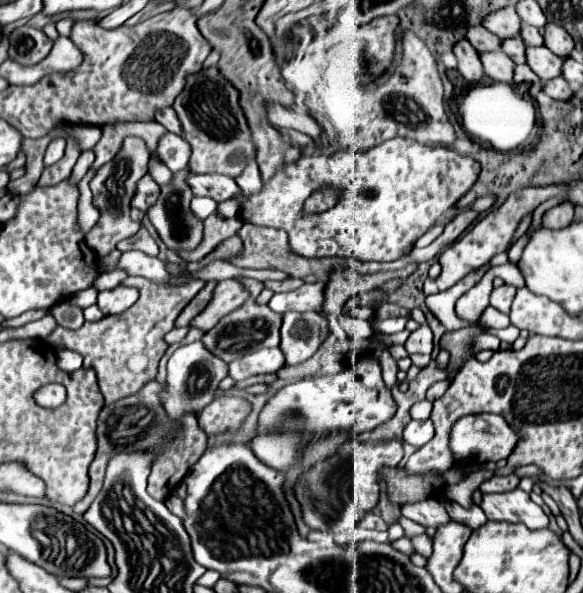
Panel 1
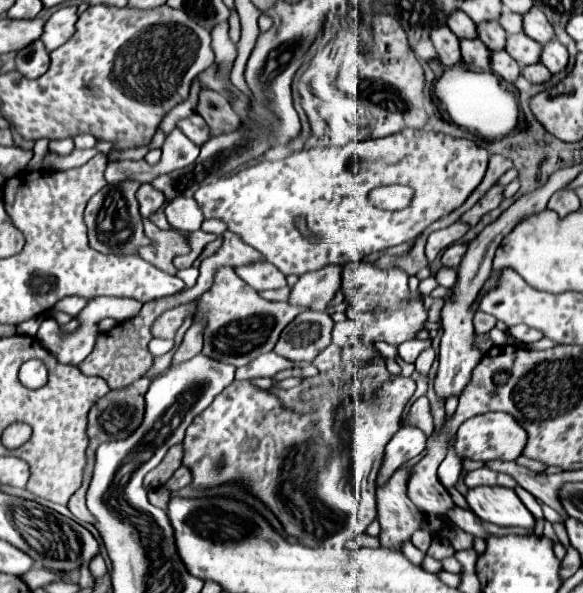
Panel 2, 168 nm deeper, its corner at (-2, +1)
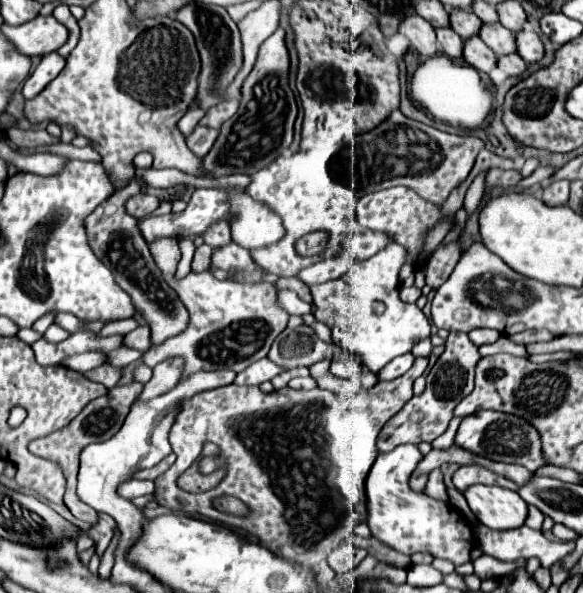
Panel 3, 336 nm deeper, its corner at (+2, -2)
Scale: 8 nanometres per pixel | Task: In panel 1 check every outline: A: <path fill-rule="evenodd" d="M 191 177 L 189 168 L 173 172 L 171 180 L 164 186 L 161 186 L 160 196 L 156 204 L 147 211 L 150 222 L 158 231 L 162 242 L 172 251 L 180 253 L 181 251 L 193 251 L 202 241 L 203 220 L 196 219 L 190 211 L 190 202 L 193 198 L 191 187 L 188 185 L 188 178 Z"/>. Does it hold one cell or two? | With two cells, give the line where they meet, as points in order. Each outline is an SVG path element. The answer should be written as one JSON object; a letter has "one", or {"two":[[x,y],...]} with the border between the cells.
{"A":"one"}

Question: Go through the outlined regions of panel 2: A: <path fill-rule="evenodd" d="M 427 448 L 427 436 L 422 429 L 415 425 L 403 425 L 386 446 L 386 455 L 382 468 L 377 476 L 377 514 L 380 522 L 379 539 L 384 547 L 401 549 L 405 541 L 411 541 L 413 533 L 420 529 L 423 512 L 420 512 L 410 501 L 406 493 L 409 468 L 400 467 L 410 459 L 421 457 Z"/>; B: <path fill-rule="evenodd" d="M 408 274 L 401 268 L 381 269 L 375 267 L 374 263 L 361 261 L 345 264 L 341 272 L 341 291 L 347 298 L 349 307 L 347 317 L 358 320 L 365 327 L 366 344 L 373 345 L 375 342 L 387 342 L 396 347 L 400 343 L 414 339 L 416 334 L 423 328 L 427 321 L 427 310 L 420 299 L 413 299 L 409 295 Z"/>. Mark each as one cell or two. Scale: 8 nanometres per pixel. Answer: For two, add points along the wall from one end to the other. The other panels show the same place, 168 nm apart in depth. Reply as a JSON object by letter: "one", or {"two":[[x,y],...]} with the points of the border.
{"A":{"two":[[400,468],[397,468],[386,481],[377,487]]},"B":"one"}

